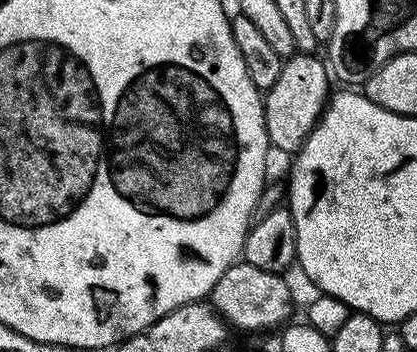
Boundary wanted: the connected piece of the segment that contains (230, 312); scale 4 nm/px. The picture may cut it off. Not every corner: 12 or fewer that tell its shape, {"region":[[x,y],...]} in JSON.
{"region":[[240,259],[209,304],[232,330],[278,330],[292,320],[278,273]]}

